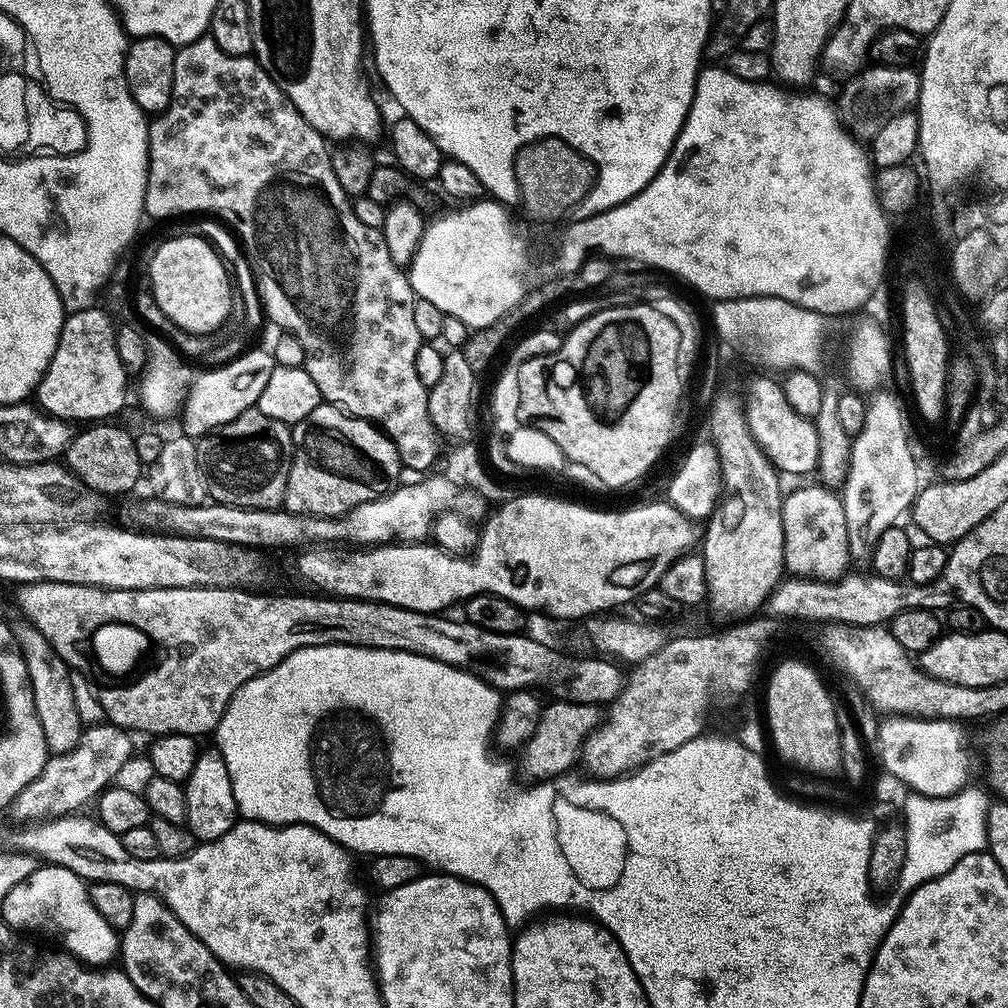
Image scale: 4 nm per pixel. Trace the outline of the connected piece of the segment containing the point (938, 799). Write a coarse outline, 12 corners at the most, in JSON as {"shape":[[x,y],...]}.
{"shape":[[983,787],[909,795],[901,897],[987,849]]}

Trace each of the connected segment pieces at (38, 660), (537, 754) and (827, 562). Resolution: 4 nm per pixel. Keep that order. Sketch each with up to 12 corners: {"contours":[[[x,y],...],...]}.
{"contours":[[[27,622],[11,630],[49,753],[80,745],[68,663]],[[551,701],[520,768],[552,782],[600,724],[595,704]],[[813,482],[784,496],[784,566],[849,575],[844,501]]]}

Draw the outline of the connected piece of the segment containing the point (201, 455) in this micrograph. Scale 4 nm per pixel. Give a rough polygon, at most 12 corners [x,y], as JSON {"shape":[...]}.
{"shape":[[257,407],[196,440],[215,503],[283,505],[292,430]]}

